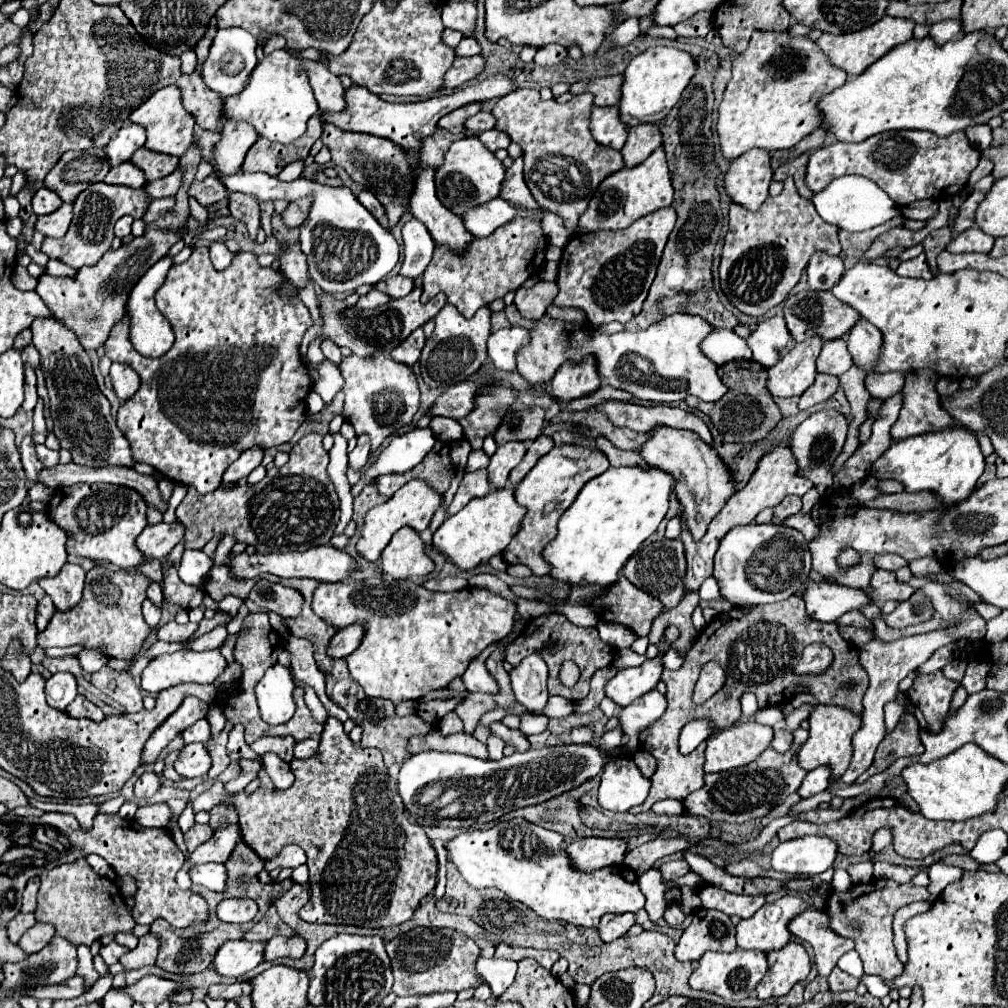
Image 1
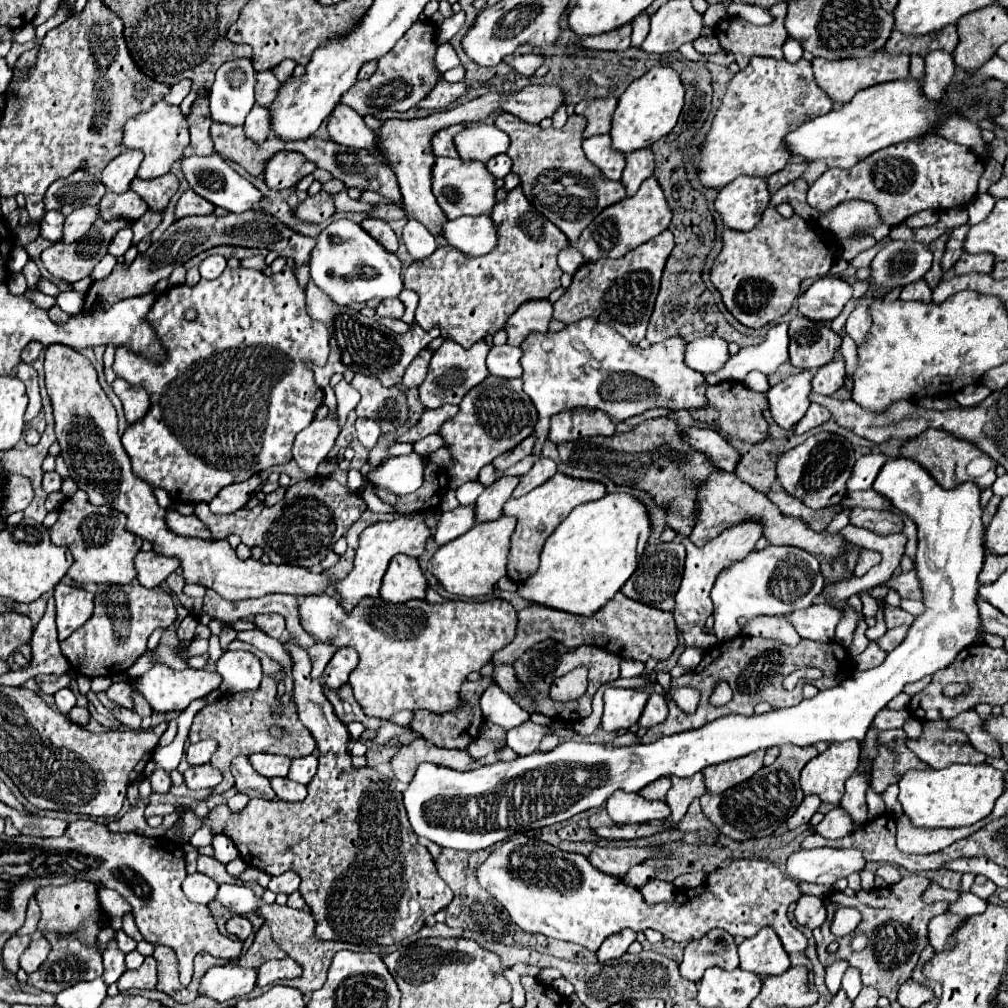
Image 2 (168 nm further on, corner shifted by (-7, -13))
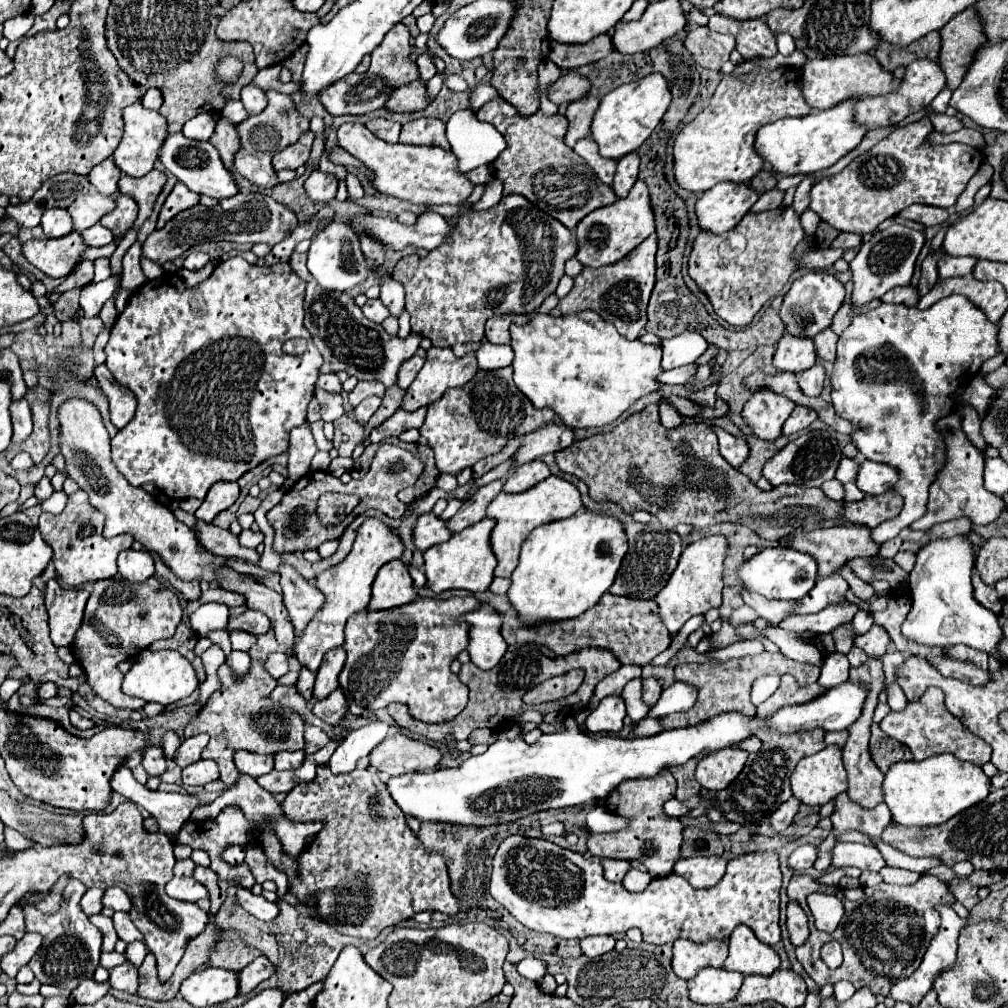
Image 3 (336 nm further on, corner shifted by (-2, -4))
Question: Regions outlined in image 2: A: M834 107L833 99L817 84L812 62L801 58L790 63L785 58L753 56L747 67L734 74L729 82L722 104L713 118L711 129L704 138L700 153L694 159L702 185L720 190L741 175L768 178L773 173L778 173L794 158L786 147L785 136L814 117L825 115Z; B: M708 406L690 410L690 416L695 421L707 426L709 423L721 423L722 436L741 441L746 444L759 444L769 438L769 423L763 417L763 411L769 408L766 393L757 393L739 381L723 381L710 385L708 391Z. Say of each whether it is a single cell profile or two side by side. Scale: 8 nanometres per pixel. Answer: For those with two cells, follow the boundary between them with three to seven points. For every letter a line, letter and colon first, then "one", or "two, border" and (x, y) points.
A: one
B: one

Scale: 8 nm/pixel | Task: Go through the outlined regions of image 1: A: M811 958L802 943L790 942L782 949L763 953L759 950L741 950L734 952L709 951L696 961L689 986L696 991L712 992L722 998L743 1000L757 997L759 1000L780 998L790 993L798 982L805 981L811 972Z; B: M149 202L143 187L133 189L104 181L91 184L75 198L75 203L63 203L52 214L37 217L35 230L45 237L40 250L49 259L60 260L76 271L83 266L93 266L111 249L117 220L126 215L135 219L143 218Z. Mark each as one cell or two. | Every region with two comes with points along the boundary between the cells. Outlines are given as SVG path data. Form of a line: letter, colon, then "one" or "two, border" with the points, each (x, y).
A: two, border (767, 953), (765, 972), (754, 988), (756, 995)
B: two, border (73, 203), (72, 217), (65, 233), (61, 237), (45, 237)

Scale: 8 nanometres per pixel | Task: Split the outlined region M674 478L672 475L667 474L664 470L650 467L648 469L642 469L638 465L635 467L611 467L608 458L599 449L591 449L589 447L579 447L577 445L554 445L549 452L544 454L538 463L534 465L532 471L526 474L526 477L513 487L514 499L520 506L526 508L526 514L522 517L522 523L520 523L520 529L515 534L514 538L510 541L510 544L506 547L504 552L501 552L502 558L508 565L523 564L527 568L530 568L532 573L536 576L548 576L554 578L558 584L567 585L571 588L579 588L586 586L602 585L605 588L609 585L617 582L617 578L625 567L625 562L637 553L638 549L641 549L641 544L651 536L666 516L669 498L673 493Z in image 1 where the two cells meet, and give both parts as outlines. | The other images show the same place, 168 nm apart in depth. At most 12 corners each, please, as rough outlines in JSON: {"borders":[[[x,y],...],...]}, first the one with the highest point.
{"borders":[[[554,445],[512,488],[526,508],[504,552],[539,577],[542,550],[586,482],[606,472],[599,449]],[[608,467],[542,550],[571,588],[617,582],[666,516],[674,478]]]}

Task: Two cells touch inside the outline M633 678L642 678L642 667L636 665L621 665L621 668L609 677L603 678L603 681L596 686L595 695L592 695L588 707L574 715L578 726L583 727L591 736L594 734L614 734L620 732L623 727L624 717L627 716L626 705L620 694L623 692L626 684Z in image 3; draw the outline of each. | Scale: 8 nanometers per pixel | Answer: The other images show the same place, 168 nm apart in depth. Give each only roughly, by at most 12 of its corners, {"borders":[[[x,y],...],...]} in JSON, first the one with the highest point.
{"borders":[[[641,666],[621,668],[596,686],[588,707],[574,715],[578,726],[603,698],[620,695]],[[620,695],[607,696],[587,716],[583,729],[614,734],[627,710]]]}

